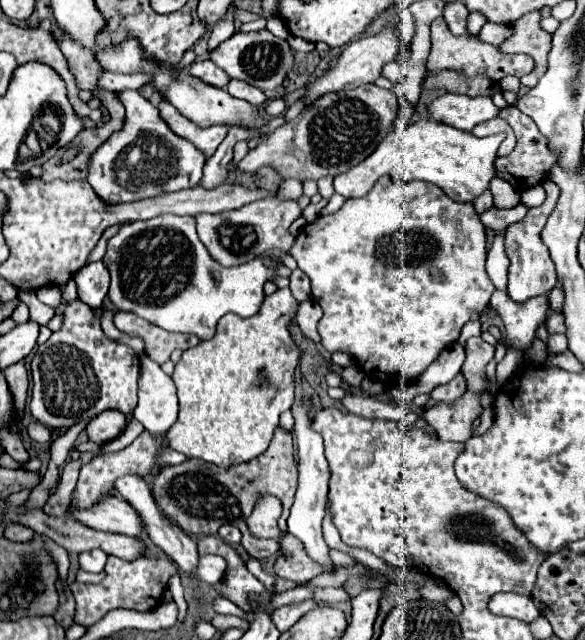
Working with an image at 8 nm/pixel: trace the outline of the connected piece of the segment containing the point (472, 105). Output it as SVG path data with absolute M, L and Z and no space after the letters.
M443 94L429 106L431 118L449 124L459 130L473 130L477 124L495 118L501 108L493 104L489 96L461 96L461 94Z

